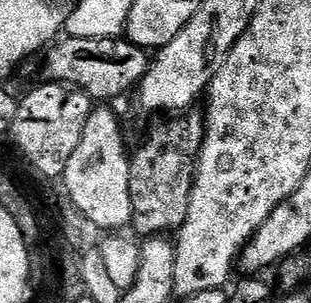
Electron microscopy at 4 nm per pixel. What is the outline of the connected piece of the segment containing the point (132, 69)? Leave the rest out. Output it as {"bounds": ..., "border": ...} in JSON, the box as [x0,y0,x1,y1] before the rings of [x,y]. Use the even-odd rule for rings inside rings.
{"bounds":[42,36,151,104],"border":[[[69,36],[55,41],[45,51],[46,63],[42,70],[51,82],[61,82],[83,90],[92,100],[110,104],[113,98],[135,89],[143,76],[150,70],[151,55],[141,46],[132,44],[124,36],[106,39],[78,39]]]}

